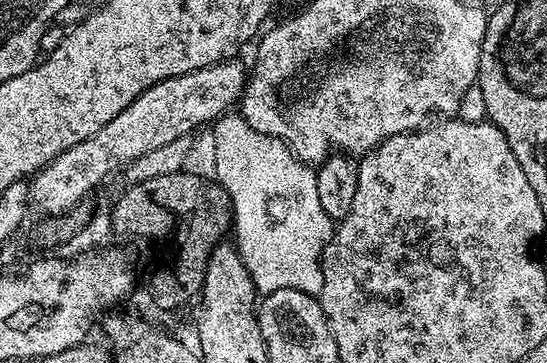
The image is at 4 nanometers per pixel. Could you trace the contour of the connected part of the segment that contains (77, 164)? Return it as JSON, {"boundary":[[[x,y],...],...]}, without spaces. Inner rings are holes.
{"boundary":[[[240,59],[219,61],[210,67],[154,83],[142,91],[130,107],[114,115],[102,131],[59,153],[35,174],[30,181],[31,204],[37,205],[44,215],[67,214],[67,209],[78,204],[91,189],[102,184],[111,173],[119,174],[132,160],[202,125],[215,123],[244,96],[245,84],[246,65],[244,69]]]}

